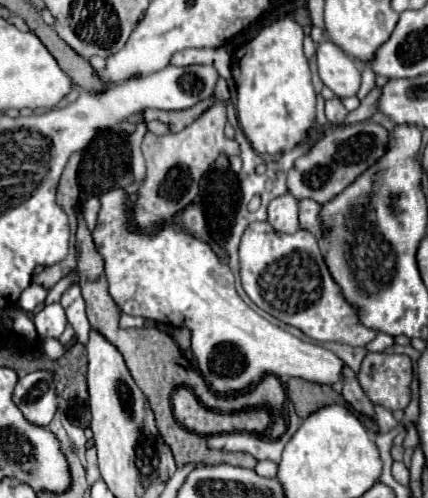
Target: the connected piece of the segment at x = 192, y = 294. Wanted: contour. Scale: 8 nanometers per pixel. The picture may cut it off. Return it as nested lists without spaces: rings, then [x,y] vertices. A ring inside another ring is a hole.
[[[111,189],[99,197],[101,209],[97,225],[93,229],[93,241],[105,261],[105,277],[109,283],[109,295],[117,303],[121,313],[153,319],[173,327],[185,327],[191,331],[191,349],[197,357],[197,365],[205,381],[217,393],[245,391],[249,383],[257,383],[261,375],[277,375],[279,379],[301,377],[315,383],[335,383],[341,379],[343,361],[321,345],[301,341],[285,329],[269,323],[265,317],[255,313],[235,291],[235,277],[231,269],[219,261],[211,247],[175,223],[167,223],[153,233],[145,233],[131,227],[129,199],[125,189]]]

